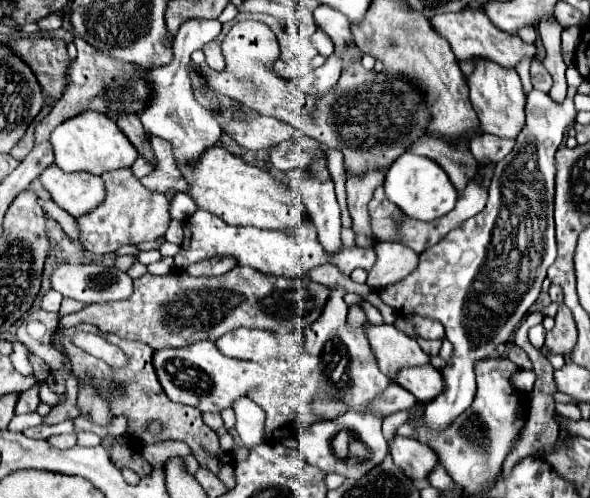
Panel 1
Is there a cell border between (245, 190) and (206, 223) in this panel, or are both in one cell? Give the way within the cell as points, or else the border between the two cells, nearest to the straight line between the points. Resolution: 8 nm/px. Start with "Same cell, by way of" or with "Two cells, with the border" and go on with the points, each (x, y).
Two cells, with the border (197, 209), (215, 214), (218, 218), (221, 218), (221, 221), (232, 226), (256, 227), (270, 230), (283, 230), (299, 226), (307, 217)

